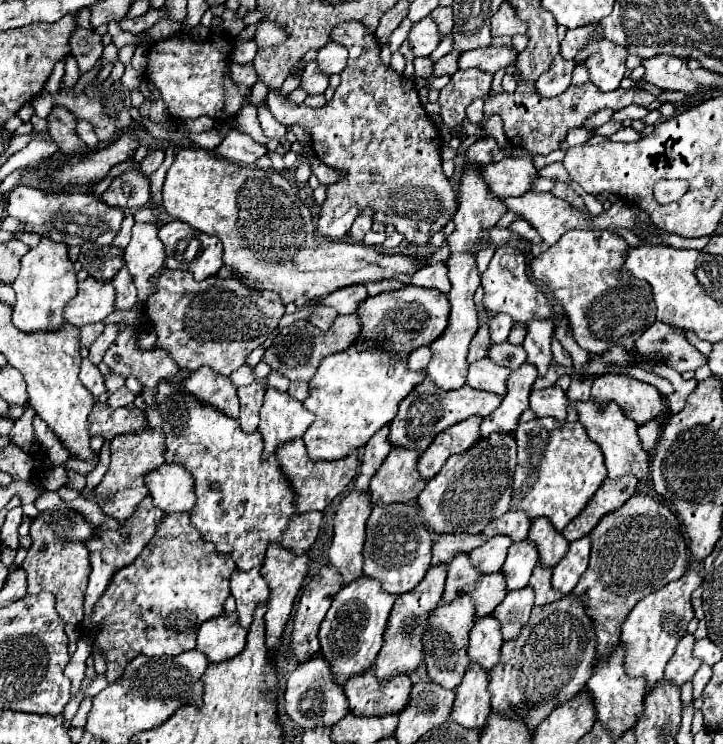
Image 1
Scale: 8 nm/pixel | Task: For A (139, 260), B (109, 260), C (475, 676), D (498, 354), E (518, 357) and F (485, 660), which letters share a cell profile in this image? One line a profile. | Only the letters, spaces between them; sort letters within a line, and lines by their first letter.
A
B
C
D E
F

